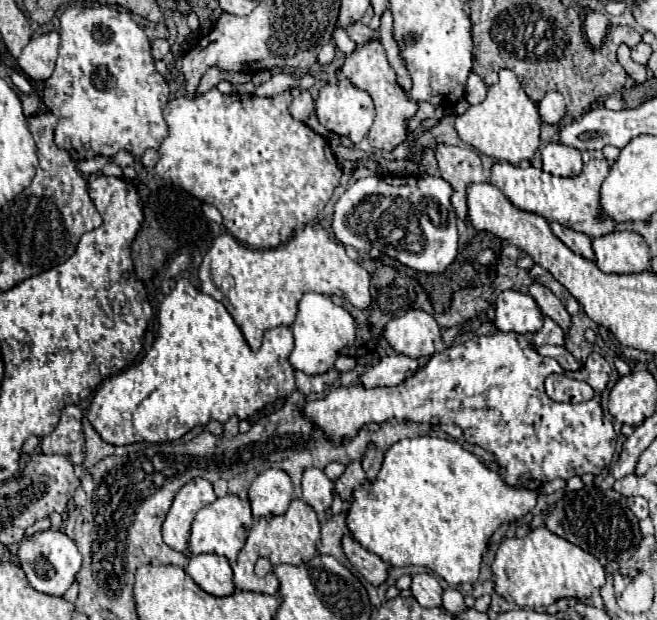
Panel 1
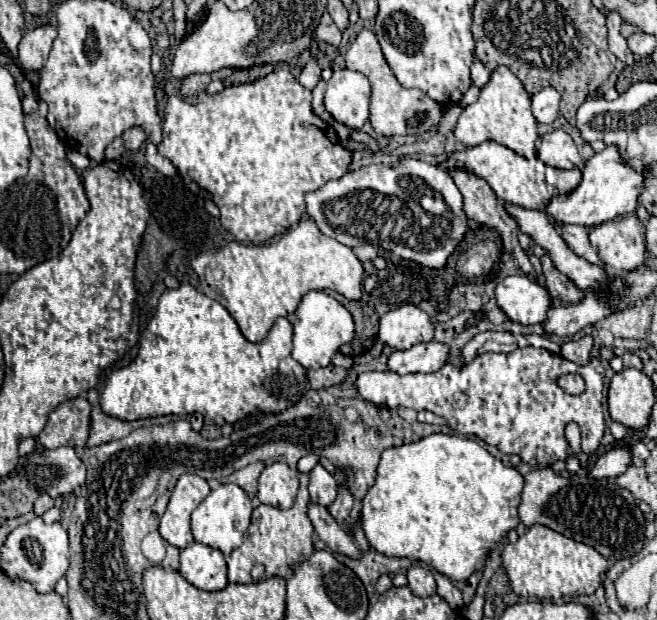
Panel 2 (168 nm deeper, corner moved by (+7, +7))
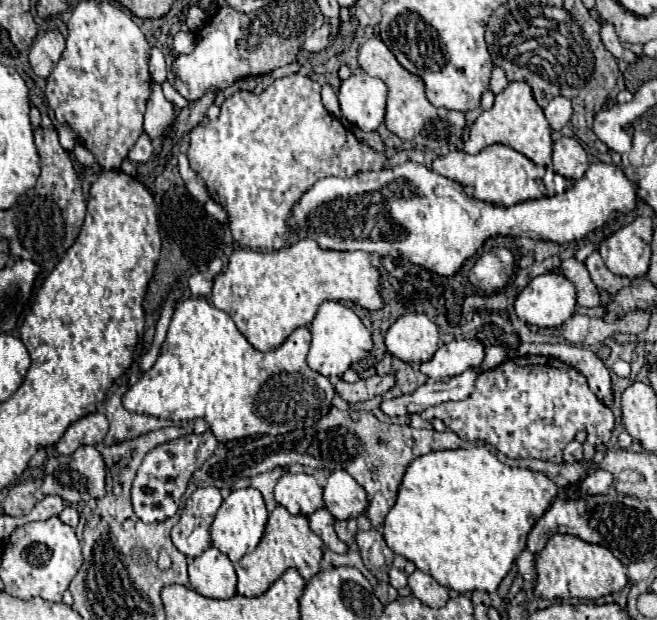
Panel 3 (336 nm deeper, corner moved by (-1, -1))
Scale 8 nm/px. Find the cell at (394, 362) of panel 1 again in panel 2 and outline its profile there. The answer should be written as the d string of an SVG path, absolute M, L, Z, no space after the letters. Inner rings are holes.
M422 342L410 350L394 350L388 356L388 368L398 374L436 372L450 360L450 346L444 342Z

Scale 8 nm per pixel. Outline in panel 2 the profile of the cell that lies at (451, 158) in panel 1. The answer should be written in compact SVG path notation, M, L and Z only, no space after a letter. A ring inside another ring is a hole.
M458 168L448 170L448 172L450 172L450 176L454 178L454 182L456 182L458 190L462 192L462 196L464 196L464 210L466 210L468 218L470 218L470 220L476 220L476 222L480 222L480 224L486 224L488 228L498 230L498 232L502 234L502 240L504 240L504 250L514 256L516 266L518 266L522 272L526 272L528 276L534 278L534 268L532 268L528 256L524 254L524 250L518 246L518 224L516 224L516 220L508 214L508 210L506 210L506 206L504 206L504 200L500 200L500 198L496 196L496 192L488 186L486 180L474 176L474 174L470 174L470 172L458 170Z

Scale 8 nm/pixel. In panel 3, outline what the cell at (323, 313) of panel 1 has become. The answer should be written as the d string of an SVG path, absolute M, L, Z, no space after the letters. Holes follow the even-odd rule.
M338 302L320 304L320 308L310 324L310 334L312 334L312 342L310 342L310 352L306 356L306 364L314 372L318 372L326 378L340 378L354 362L362 360L372 350L372 338L370 338L368 328L350 308L346 308Z

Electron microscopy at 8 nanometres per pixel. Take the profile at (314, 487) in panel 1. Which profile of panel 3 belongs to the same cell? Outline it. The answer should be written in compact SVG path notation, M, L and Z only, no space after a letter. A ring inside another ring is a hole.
M336 470L328 476L324 486L324 506L336 520L348 520L352 516L360 516L366 506L364 488L346 474L344 470Z

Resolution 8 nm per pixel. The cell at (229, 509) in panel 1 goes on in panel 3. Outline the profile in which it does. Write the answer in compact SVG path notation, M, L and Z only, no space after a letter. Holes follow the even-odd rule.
M256 488L232 490L232 494L218 508L214 522L210 526L212 546L216 546L222 554L226 554L232 562L238 562L242 556L250 554L258 546L258 542L264 534L266 520L268 520L268 510L264 506L262 494Z

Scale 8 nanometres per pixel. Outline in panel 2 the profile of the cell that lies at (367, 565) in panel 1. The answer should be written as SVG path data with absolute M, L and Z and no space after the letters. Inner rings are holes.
M310 502L308 504L308 518L310 518L318 538L332 552L338 552L338 554L344 554L344 556L350 556L350 558L360 558L360 550L354 544L352 536L330 516L330 512L324 506Z

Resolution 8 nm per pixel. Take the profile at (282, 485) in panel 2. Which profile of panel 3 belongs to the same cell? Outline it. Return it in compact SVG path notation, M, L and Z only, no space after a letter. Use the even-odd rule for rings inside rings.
M286 472L274 488L274 498L290 514L312 514L322 506L322 486L304 472Z

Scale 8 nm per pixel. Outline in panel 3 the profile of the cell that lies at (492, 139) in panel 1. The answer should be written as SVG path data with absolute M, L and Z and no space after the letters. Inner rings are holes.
M510 82L504 92L496 94L494 106L482 112L470 128L470 136L464 142L464 152L478 154L490 144L506 144L516 152L530 158L536 166L552 164L552 130L544 118L542 108L536 104L532 90L526 82Z

